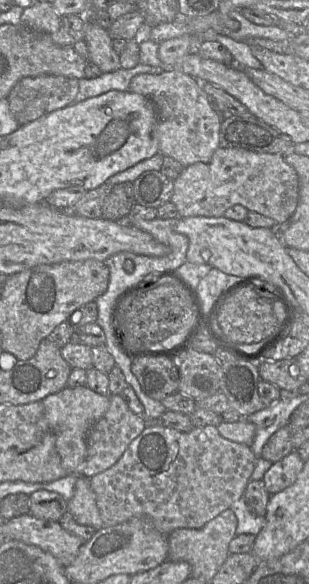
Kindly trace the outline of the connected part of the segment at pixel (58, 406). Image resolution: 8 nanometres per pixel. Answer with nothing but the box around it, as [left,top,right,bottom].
[42,386,110,475]

